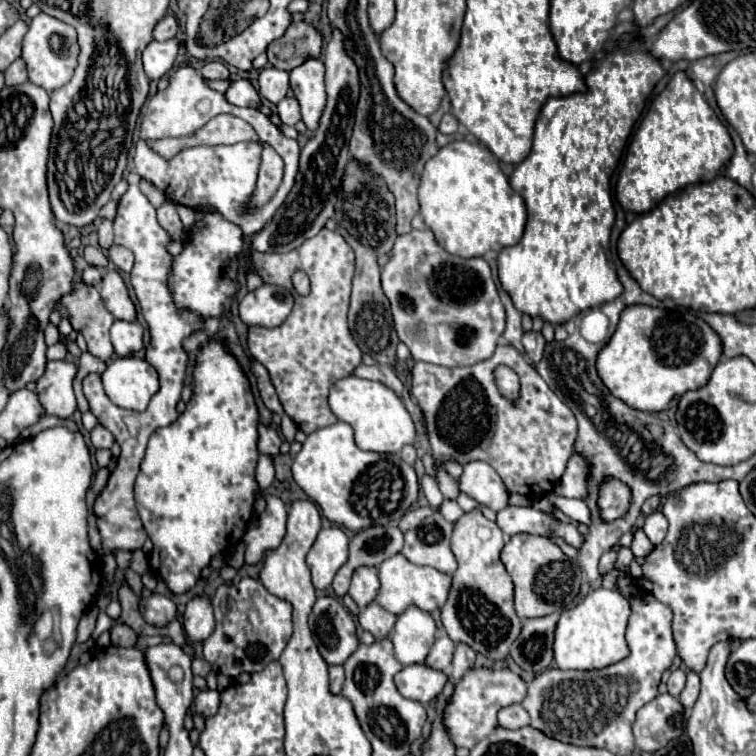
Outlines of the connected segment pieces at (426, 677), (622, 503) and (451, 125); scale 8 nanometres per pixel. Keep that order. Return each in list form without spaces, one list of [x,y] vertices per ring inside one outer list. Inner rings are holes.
[[[407,665],[395,675],[395,687],[397,691],[413,701],[429,703],[435,699],[443,685],[447,683],[447,675],[441,671],[433,671],[425,665]]]
[[[605,477],[605,481],[599,485],[599,497],[597,497],[597,509],[599,517],[603,523],[611,523],[615,519],[621,519],[633,501],[631,489],[615,479],[615,477]]]
[[[447,113],[447,115],[443,117],[441,125],[439,125],[439,131],[441,131],[441,133],[445,133],[445,135],[451,135],[451,133],[455,133],[455,131],[457,131],[457,127],[459,127],[459,121],[457,121],[451,113]]]

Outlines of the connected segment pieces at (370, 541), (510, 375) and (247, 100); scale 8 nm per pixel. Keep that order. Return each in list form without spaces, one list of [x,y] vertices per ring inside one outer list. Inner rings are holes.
[[[371,525],[361,529],[349,543],[349,559],[333,579],[333,591],[343,597],[349,591],[351,575],[359,567],[379,567],[385,559],[401,553],[403,533],[391,525]]]
[[[499,365],[493,371],[495,375],[495,385],[499,389],[499,393],[503,397],[507,397],[509,401],[517,401],[519,399],[519,377],[513,369],[509,369],[507,365]]]
[[[247,79],[231,81],[229,89],[223,95],[231,105],[237,105],[237,107],[253,107],[253,109],[257,109],[261,105],[257,91],[253,89],[253,85]]]

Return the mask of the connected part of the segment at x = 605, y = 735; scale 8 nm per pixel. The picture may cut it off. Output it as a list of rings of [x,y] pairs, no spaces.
[[[651,593],[631,595],[627,601],[631,605],[625,633],[629,655],[601,671],[559,671],[551,667],[537,673],[521,703],[531,717],[533,729],[563,743],[601,747],[615,755],[629,755],[635,751],[631,733],[635,713],[657,697],[661,675],[671,667],[677,647],[671,631],[673,611],[667,605],[657,601]]]

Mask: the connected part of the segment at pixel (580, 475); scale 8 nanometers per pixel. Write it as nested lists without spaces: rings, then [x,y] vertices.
[[[579,455],[569,459],[565,475],[559,479],[555,493],[573,499],[585,499],[585,461]]]

